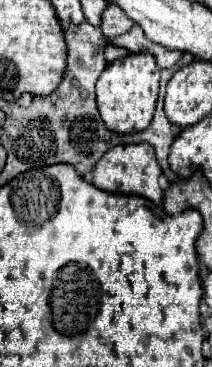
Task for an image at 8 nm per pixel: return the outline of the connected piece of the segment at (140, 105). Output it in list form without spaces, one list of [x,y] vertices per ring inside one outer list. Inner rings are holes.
[[[128,54],[124,58],[116,58],[114,62],[110,62],[96,82],[98,110],[104,124],[110,130],[122,134],[144,130],[154,116],[158,100],[158,82],[160,68],[156,66],[156,58],[152,58],[152,54]]]

